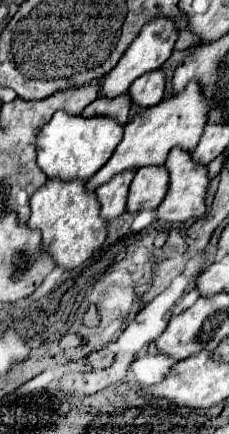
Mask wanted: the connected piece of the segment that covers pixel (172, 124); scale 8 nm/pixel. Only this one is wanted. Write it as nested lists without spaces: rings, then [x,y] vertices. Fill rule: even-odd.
[[[186,86],[186,90],[178,96],[170,96],[168,100],[146,108],[142,114],[138,114],[132,122],[124,126],[124,138],[114,150],[112,158],[86,182],[88,190],[100,188],[104,182],[110,182],[116,174],[132,168],[142,168],[142,166],[164,166],[166,156],[172,148],[182,148],[184,152],[190,152],[196,148],[200,134],[206,126],[204,122],[204,96],[200,94],[200,86]]]

